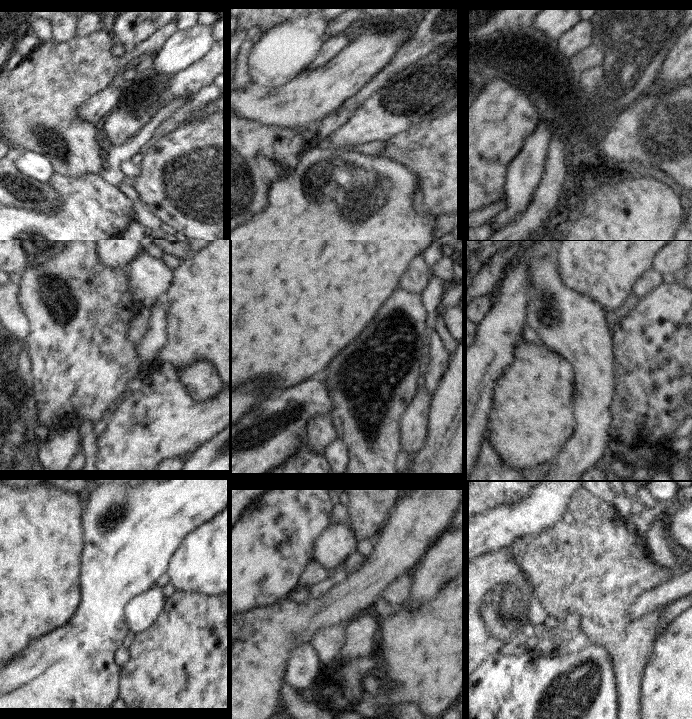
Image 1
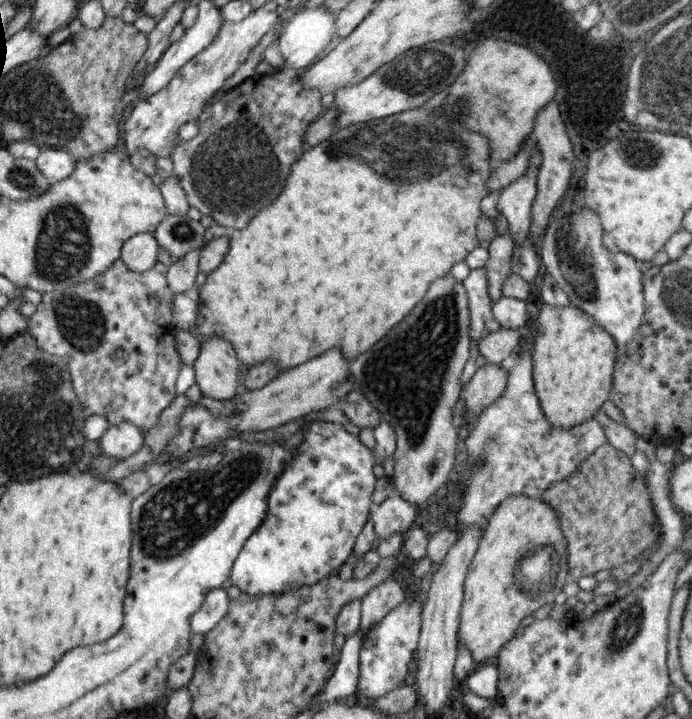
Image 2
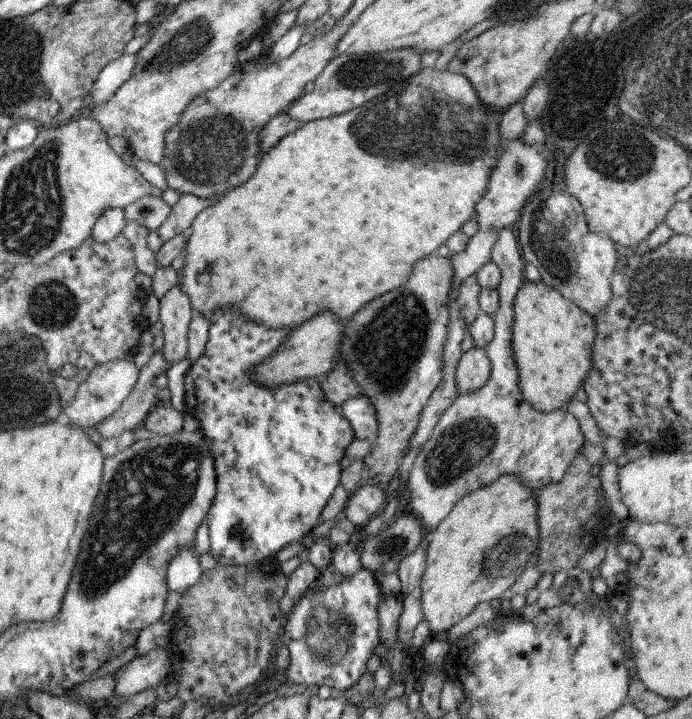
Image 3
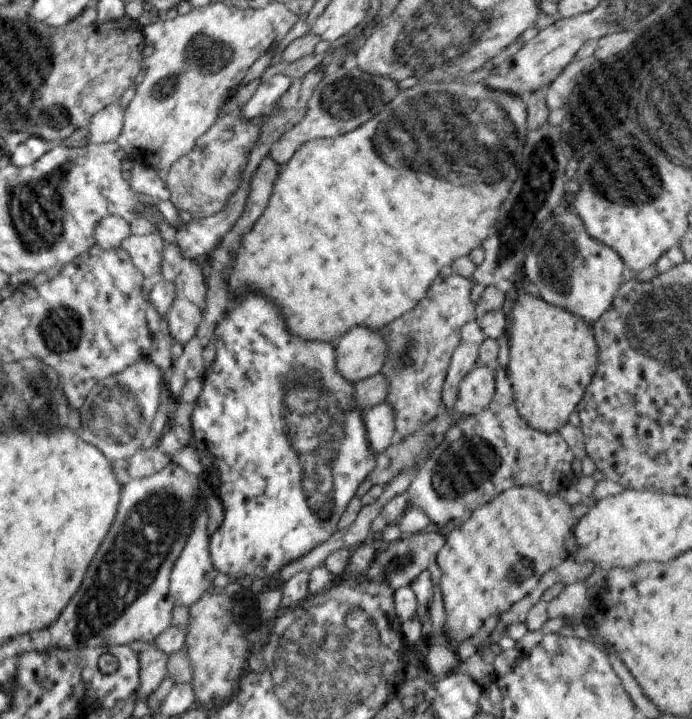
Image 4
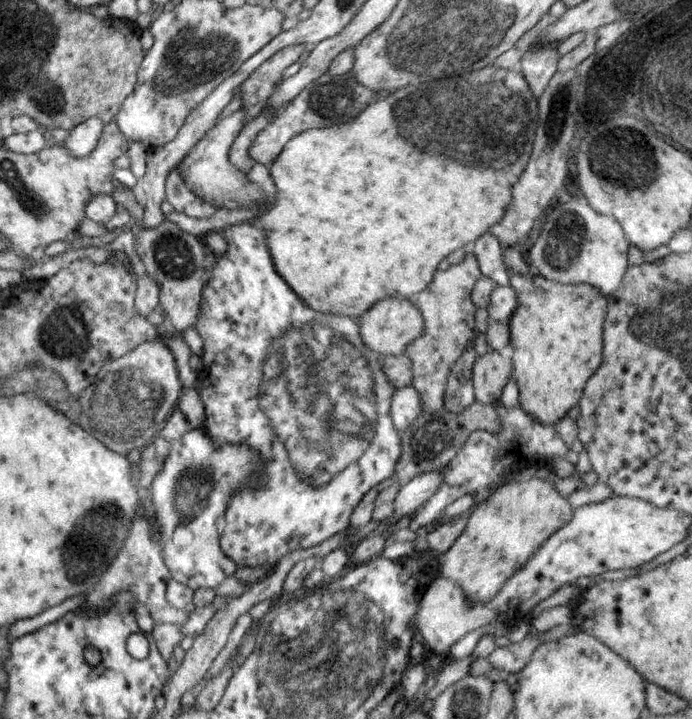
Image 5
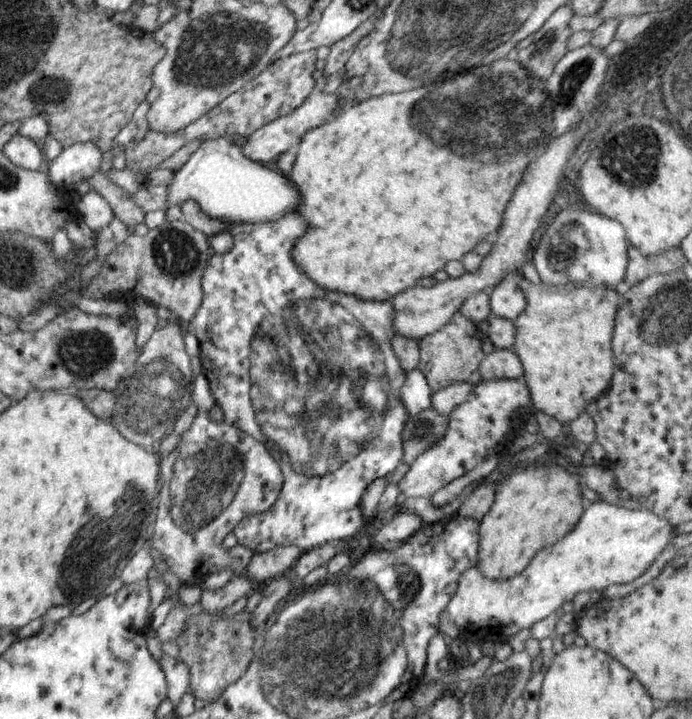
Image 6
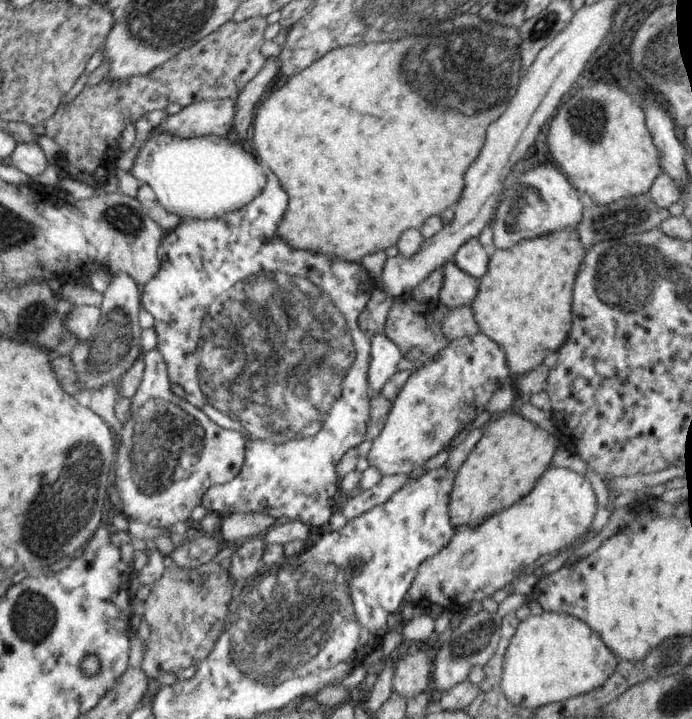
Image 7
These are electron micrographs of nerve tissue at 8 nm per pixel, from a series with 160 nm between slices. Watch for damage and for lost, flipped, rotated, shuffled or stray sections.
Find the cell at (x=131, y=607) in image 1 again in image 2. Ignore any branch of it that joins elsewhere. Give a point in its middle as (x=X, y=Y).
(x=217, y=604)

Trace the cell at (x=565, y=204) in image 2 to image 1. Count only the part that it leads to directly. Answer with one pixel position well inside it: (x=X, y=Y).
(x=574, y=325)

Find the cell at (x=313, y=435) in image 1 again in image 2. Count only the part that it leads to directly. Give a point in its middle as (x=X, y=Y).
(x=357, y=408)

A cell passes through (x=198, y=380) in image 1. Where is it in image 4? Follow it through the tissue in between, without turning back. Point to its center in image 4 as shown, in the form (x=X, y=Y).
(x=184, y=317)

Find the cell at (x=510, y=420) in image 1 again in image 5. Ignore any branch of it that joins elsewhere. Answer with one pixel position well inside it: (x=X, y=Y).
(x=557, y=336)

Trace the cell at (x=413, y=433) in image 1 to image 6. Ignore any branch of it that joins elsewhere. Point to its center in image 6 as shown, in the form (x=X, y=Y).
(x=504, y=363)

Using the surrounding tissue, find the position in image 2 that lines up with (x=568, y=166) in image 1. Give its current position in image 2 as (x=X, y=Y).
(x=576, y=132)

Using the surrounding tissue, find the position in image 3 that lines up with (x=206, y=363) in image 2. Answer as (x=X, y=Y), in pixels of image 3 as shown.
(x=165, y=340)

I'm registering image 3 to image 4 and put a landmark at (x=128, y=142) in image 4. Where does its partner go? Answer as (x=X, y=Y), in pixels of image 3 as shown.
(x=121, y=120)

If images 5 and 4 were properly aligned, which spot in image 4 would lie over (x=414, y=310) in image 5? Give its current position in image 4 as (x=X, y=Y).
(x=416, y=319)

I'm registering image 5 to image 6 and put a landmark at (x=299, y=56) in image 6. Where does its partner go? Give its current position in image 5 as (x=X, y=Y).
(x=285, y=54)

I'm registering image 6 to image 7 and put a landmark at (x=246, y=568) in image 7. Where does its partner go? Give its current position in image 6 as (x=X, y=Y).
(x=288, y=593)

